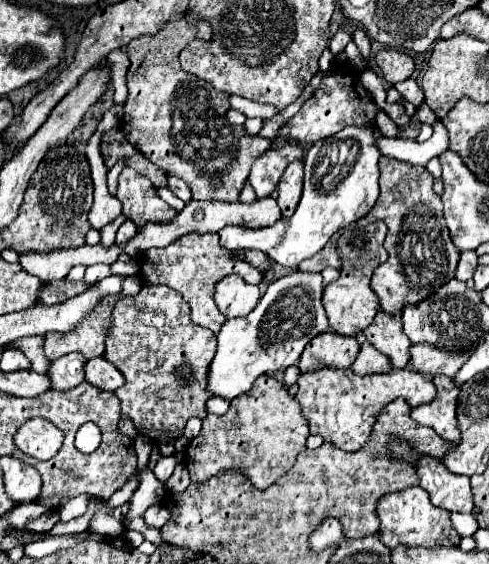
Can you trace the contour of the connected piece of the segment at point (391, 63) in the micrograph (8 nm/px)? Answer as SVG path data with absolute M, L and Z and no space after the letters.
M383 49L377 53L377 65L385 77L387 83L405 81L415 71L415 63L411 55L401 53L397 49Z

